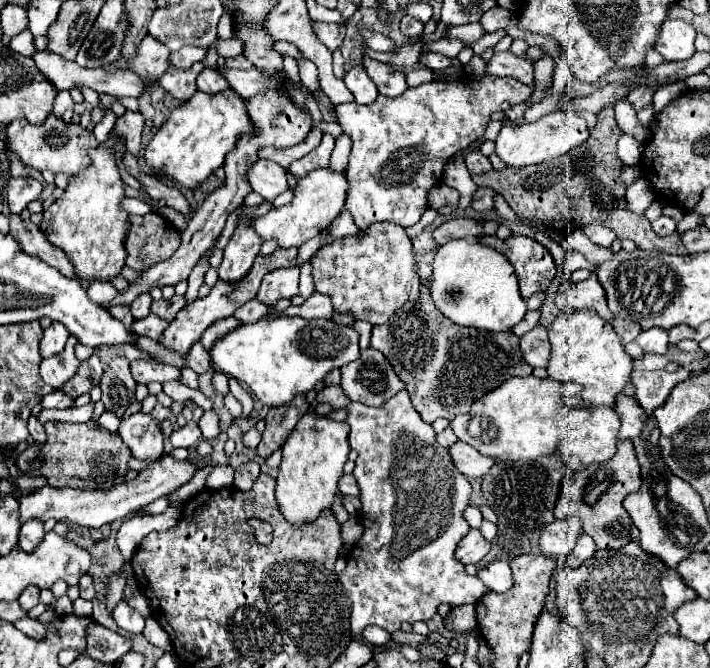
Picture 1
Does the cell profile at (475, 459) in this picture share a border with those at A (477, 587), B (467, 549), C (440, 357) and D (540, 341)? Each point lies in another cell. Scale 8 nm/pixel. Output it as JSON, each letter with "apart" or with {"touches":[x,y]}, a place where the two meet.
{"A":{"touches":[458,469]},"B":"apart","C":"apart","D":"apart"}

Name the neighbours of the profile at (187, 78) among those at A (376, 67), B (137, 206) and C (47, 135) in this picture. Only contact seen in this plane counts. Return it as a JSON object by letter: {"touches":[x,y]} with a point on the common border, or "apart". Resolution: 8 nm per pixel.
{"A":"apart","B":"apart","C":"apart"}

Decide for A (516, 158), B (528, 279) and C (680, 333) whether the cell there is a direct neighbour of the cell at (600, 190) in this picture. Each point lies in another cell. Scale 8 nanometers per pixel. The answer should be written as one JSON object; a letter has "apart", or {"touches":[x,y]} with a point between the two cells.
{"A":{"touches":[554,158]},"B":"apart","C":"apart"}

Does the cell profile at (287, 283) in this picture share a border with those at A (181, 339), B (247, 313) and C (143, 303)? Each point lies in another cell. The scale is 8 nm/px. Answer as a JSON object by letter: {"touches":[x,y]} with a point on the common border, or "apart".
{"A":{"touches":[270,271]},"B":{"touches":[263,303]},"C":"apart"}

